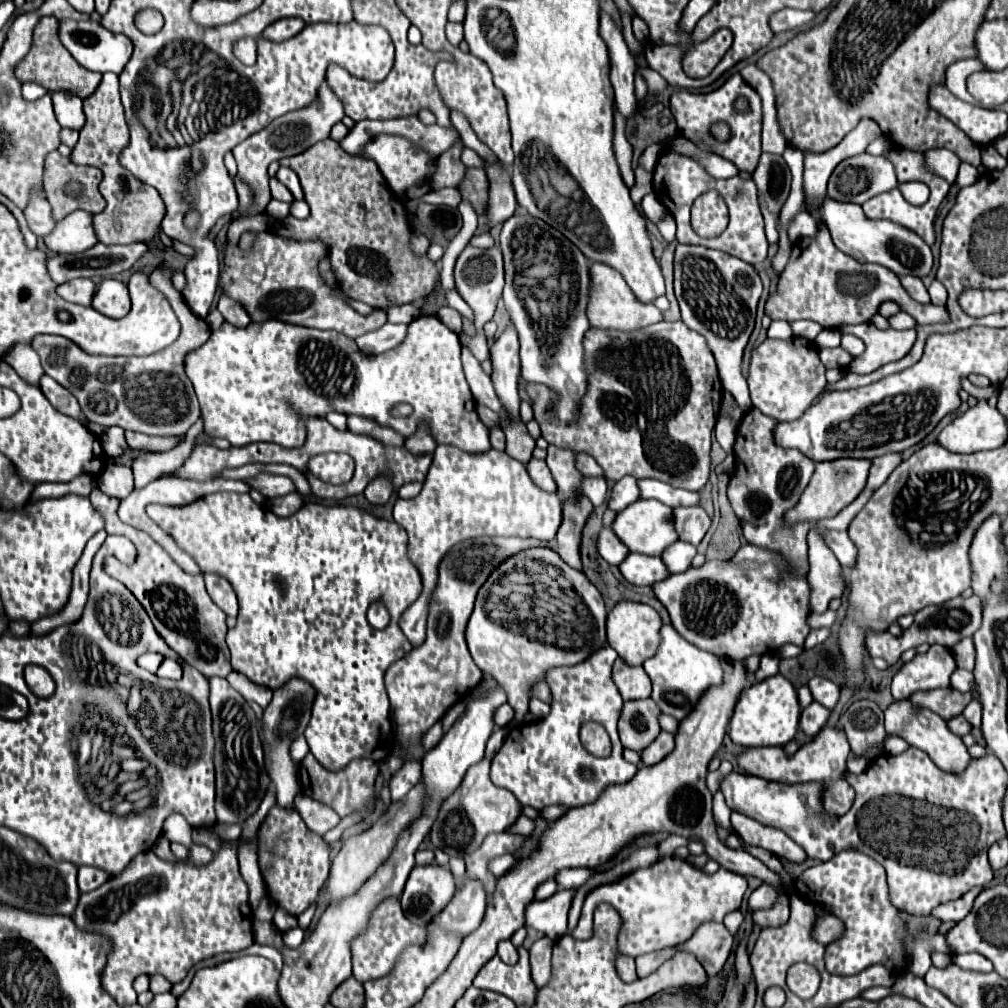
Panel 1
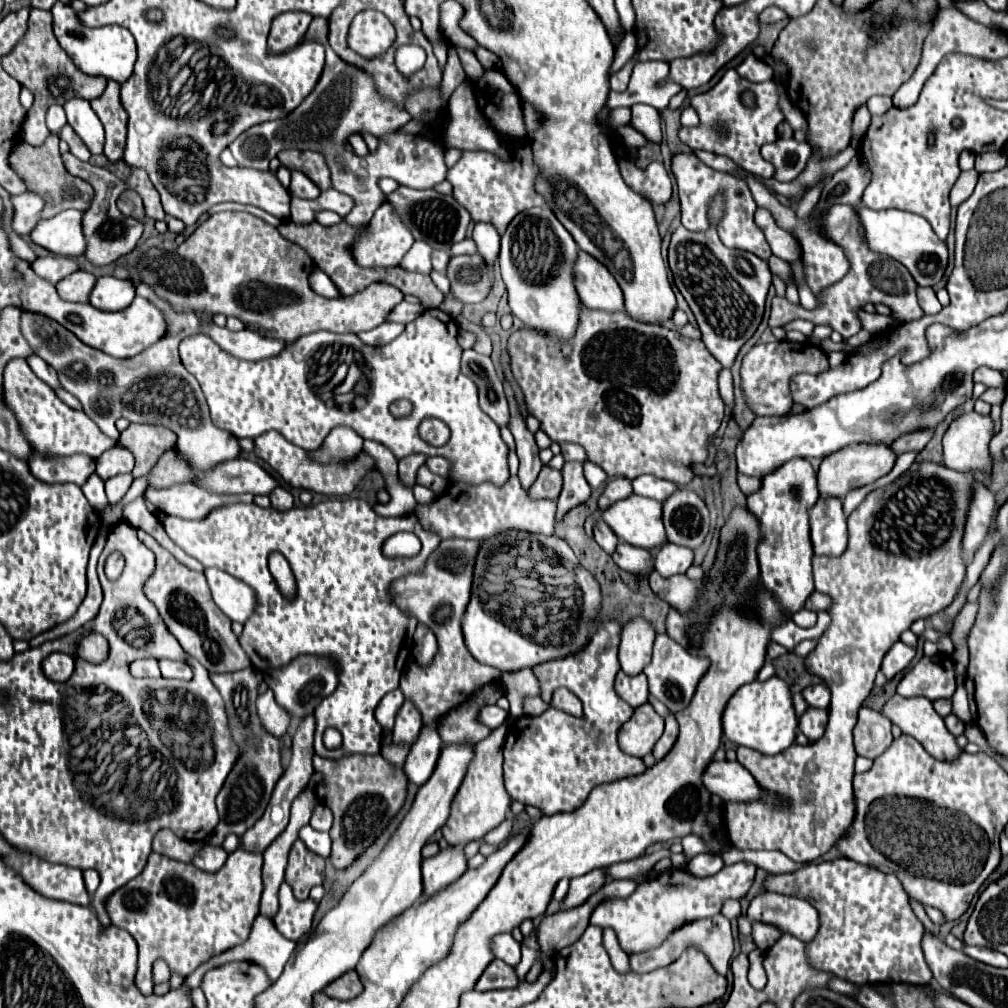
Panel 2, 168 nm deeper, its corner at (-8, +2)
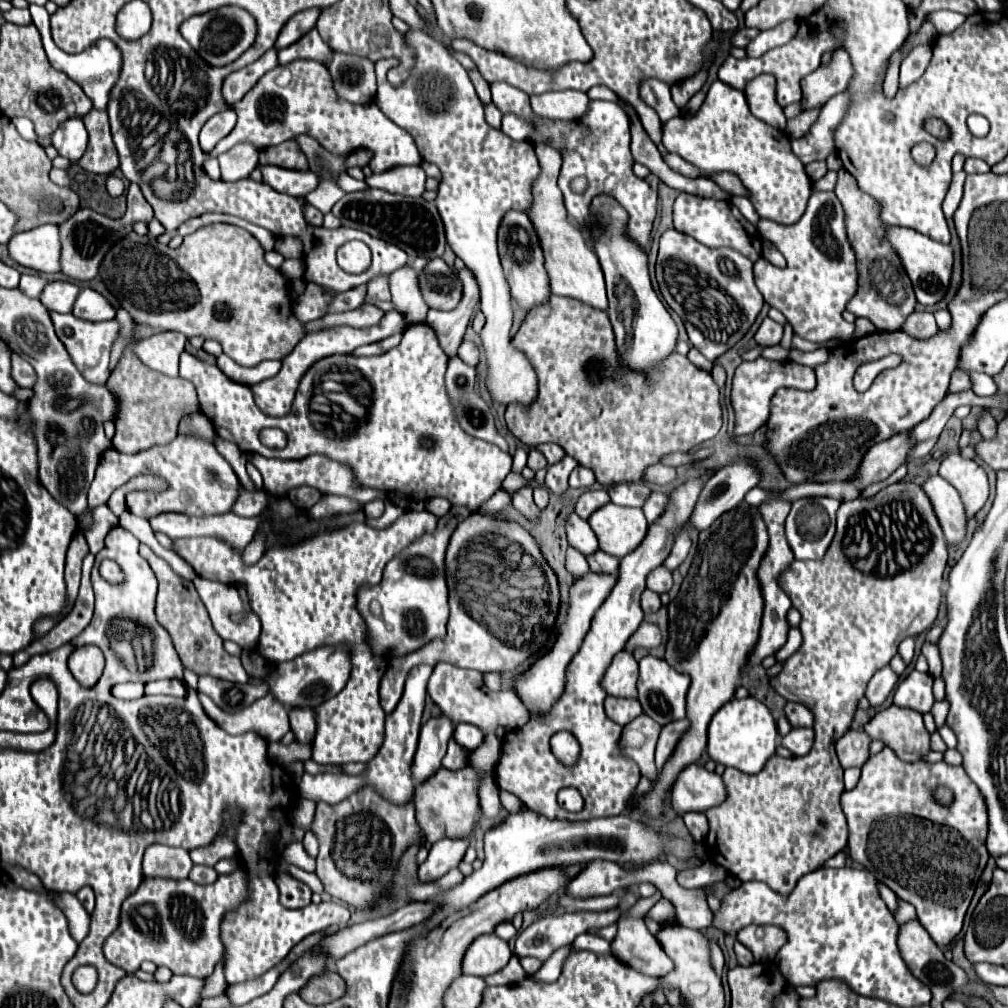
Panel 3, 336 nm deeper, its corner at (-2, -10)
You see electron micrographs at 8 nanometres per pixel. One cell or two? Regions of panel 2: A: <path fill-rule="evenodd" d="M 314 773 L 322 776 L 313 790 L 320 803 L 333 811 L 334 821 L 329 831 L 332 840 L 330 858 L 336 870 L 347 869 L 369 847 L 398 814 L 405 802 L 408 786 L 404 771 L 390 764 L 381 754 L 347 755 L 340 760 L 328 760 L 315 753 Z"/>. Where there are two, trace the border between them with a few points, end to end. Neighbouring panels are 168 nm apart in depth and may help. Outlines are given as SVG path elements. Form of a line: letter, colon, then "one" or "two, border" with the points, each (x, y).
A: one

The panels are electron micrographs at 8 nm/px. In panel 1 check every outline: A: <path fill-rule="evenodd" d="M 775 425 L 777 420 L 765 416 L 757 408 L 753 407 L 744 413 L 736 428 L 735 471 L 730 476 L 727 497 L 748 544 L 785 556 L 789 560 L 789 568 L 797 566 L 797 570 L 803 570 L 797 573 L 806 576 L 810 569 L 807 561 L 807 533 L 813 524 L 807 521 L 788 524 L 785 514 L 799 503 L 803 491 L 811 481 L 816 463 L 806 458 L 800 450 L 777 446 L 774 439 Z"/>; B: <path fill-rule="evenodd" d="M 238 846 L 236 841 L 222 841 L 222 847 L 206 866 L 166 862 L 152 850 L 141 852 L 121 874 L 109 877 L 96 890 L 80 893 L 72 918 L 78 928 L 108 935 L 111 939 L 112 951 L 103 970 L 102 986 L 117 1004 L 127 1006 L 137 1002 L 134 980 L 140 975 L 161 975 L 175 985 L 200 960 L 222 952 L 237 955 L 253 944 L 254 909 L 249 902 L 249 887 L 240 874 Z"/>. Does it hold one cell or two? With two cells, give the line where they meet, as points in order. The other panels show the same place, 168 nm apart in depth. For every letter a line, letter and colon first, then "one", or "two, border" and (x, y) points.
A: one
B: one

